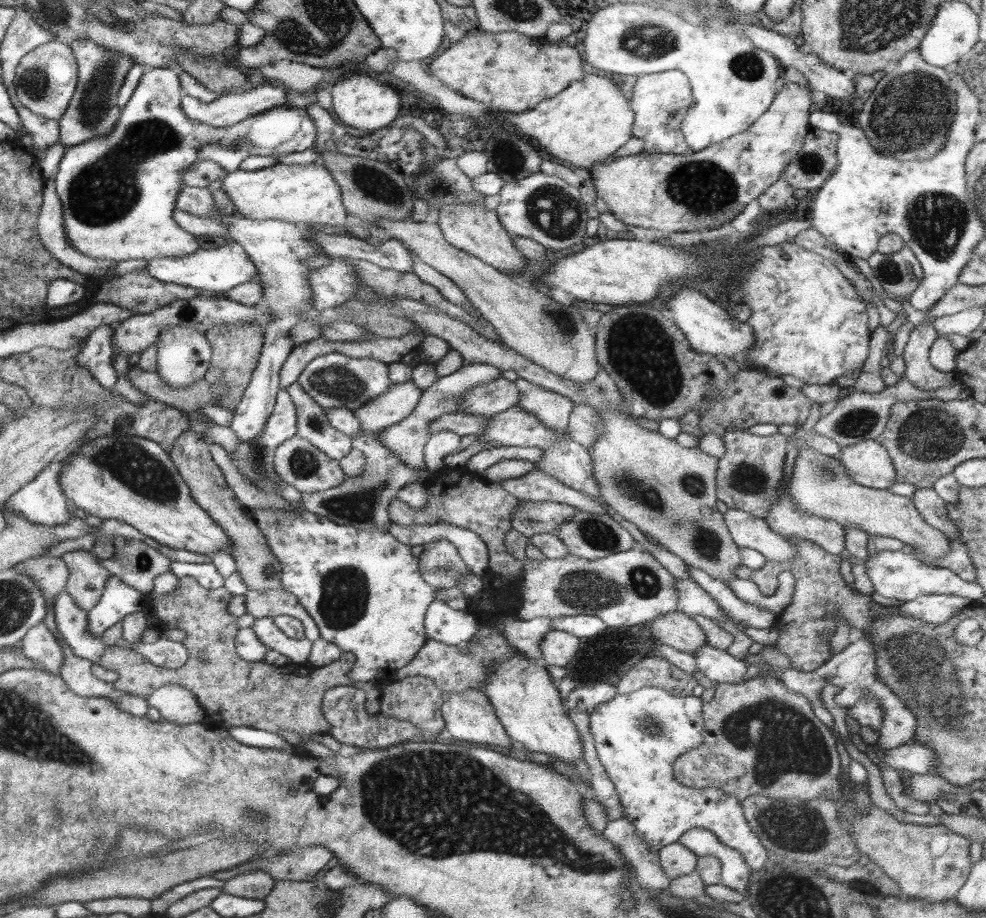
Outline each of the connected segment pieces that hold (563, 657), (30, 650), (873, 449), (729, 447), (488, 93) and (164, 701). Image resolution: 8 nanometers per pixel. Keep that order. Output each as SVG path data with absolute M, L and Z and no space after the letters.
M550 629L540 643L542 659L547 665L564 668L578 652L580 638L564 632L563 630Z
M44 622L34 625L21 640L22 651L44 671L58 675L64 662L63 643L56 633L50 632Z
M863 440L841 447L838 457L856 484L880 490L896 483L892 459L877 440Z
M728 429L722 436L724 446L724 456L718 459L716 474L716 494L719 500L726 504L728 509L735 508L745 510L752 516L766 518L769 508L779 497L780 483L784 473L784 463L787 450L789 449L790 439L781 433L770 436L760 436L750 433L748 429Z
M482 31L474 36L464 36L438 52L425 62L425 68L466 98L486 102L489 108L519 113L556 96L575 80L582 80L588 71L582 64L580 52L564 39L550 42L546 37L514 31Z
M165 684L147 698L147 703L174 724L201 723L205 710L187 688L179 684Z

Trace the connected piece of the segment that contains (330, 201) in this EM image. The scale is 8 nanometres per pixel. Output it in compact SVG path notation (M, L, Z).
M276 163L259 171L229 172L221 180L221 190L229 196L237 216L256 220L287 220L300 224L332 224L342 226L347 212L341 199L341 190L330 171L321 163Z

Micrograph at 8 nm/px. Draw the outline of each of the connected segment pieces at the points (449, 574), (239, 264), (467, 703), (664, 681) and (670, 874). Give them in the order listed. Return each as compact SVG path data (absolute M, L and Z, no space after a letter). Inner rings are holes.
M437 540L424 545L419 555L419 571L423 579L438 592L456 586L471 570L459 555L457 548L447 540Z
M228 240L224 246L218 248L198 247L193 254L186 256L153 258L144 268L152 281L192 286L194 289L205 290L208 296L218 296L218 298L224 298L224 293L228 290L250 281L257 274L257 268L247 252L232 240Z
M467 688L464 692L450 692L441 706L445 727L457 742L483 744L483 746L500 746L508 750L512 743L505 728L496 716L494 707L484 691L478 688Z
M644 656L634 663L620 680L614 680L618 694L628 694L645 686L662 688L672 696L690 696L698 684L688 672L660 656Z
M678 842L666 845L658 850L658 856L668 882L676 880L682 874L693 872L698 858L694 852L691 852Z

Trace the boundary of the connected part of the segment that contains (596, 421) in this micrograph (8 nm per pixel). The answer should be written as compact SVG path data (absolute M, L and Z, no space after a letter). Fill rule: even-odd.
M574 404L569 418L569 438L590 449L603 434L601 417L588 405Z

